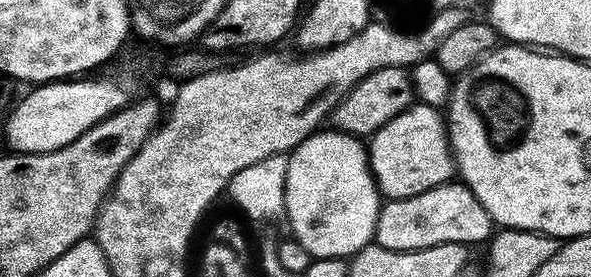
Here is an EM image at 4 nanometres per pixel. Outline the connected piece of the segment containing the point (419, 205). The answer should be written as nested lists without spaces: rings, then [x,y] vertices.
[[[450,181],[440,183],[435,189],[427,189],[427,193],[419,193],[415,197],[382,202],[381,211],[377,214],[375,243],[376,246],[392,251],[418,251],[444,243],[474,245],[473,243],[482,242],[481,244],[484,244],[494,234],[494,231],[493,219],[487,213],[487,209],[483,209],[483,205],[479,205],[475,193],[471,193],[471,189],[460,181]]]

